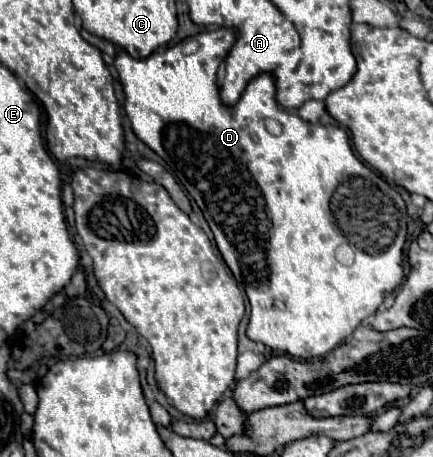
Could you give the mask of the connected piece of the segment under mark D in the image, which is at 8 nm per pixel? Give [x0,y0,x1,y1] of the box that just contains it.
[114,27,408,359]

